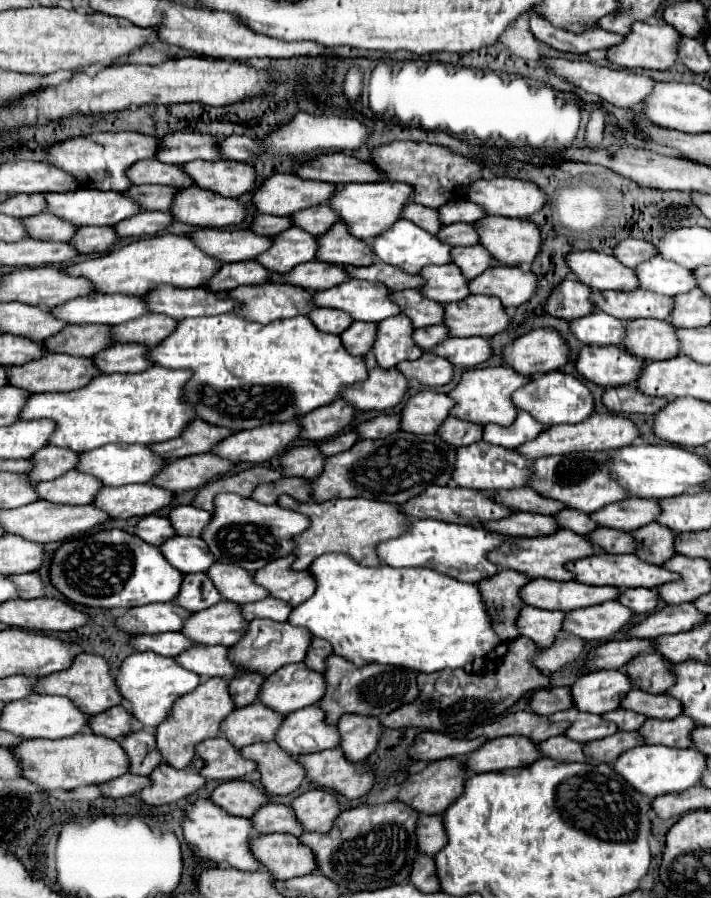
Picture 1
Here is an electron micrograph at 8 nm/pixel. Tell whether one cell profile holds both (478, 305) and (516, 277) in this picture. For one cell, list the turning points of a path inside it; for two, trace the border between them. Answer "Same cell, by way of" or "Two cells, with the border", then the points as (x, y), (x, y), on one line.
Two cells, with the border (472, 295), (487, 295), (497, 297), (499, 298), (499, 300), (501, 300), (503, 306), (505, 306), (506, 309), (511, 311)

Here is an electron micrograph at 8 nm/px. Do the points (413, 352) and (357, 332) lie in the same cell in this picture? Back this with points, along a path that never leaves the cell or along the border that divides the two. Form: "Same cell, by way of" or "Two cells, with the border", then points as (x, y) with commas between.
Two cells, with the border (372, 351), (373, 344), (377, 339), (378, 323)

